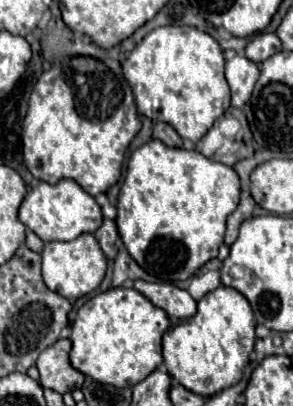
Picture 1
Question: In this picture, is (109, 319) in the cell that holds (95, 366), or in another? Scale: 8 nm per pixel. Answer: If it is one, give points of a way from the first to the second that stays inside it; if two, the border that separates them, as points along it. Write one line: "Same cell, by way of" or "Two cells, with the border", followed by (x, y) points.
Same cell, by way of (99, 342)

